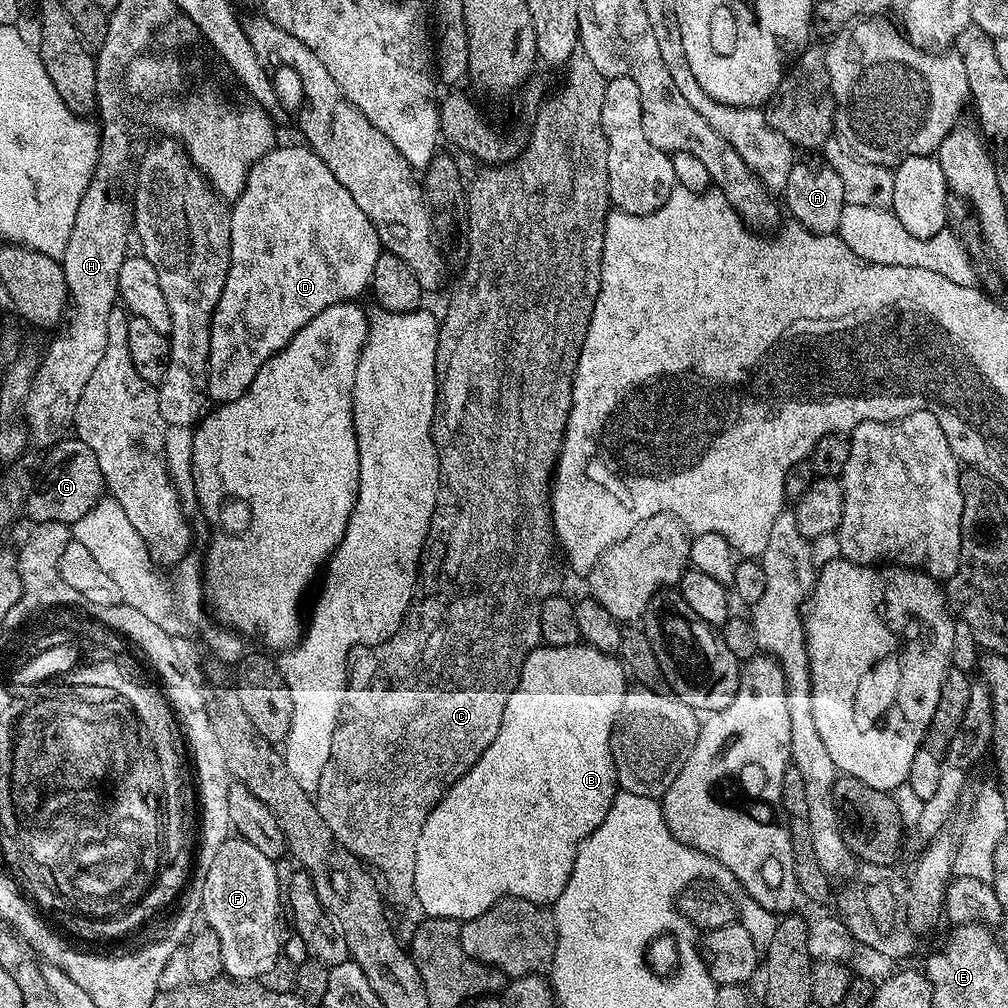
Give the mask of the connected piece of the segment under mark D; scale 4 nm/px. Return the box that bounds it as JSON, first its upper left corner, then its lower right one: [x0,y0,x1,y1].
[206,144,382,405]

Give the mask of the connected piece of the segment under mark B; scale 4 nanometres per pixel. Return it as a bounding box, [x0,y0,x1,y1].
[414,642,629,922]

